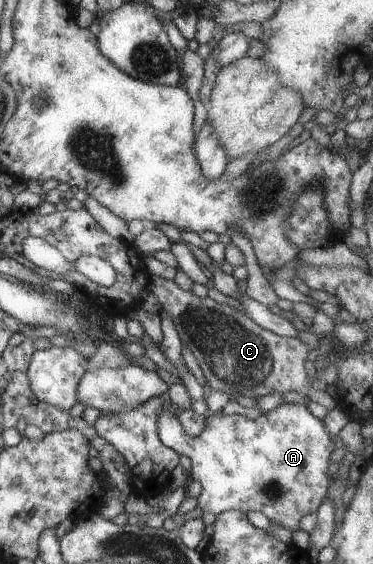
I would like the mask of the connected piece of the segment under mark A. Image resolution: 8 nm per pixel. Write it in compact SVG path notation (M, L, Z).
M283 403L257 419L217 413L194 438L185 434L175 411L163 408L157 428L162 443L191 460L189 480L197 480L203 488L196 498L196 506L203 512L218 515L235 509L244 513L257 510L293 531L299 530L303 516L318 510L326 499L335 443L327 426L306 405Z

